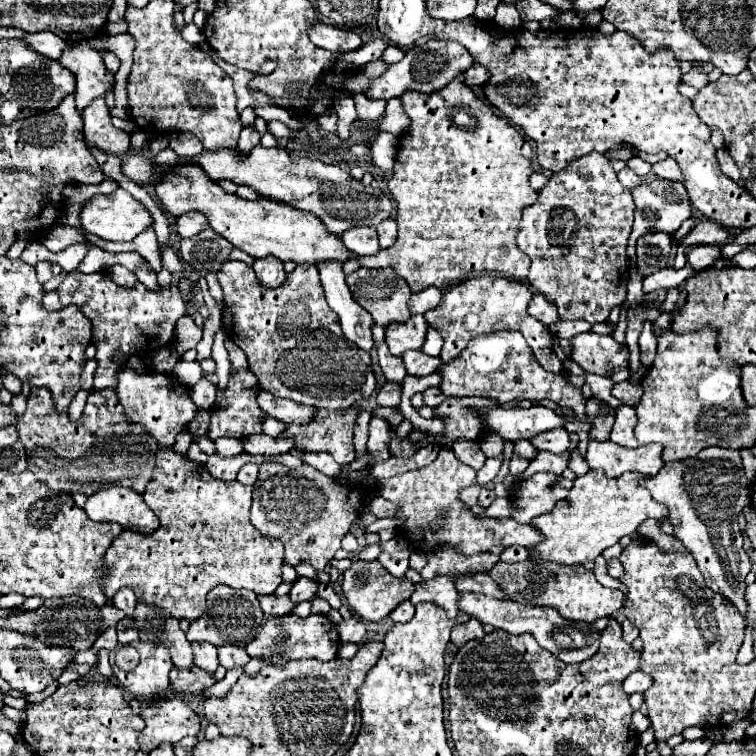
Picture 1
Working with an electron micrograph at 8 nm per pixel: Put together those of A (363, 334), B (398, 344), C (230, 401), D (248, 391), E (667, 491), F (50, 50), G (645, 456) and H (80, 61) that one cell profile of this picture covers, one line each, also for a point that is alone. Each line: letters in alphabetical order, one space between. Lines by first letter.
A
B
C D
E
F
G
H

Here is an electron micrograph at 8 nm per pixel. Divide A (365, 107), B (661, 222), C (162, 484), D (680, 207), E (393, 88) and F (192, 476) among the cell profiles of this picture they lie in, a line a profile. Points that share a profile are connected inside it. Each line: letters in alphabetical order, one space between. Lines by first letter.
A
B D
C F
E

